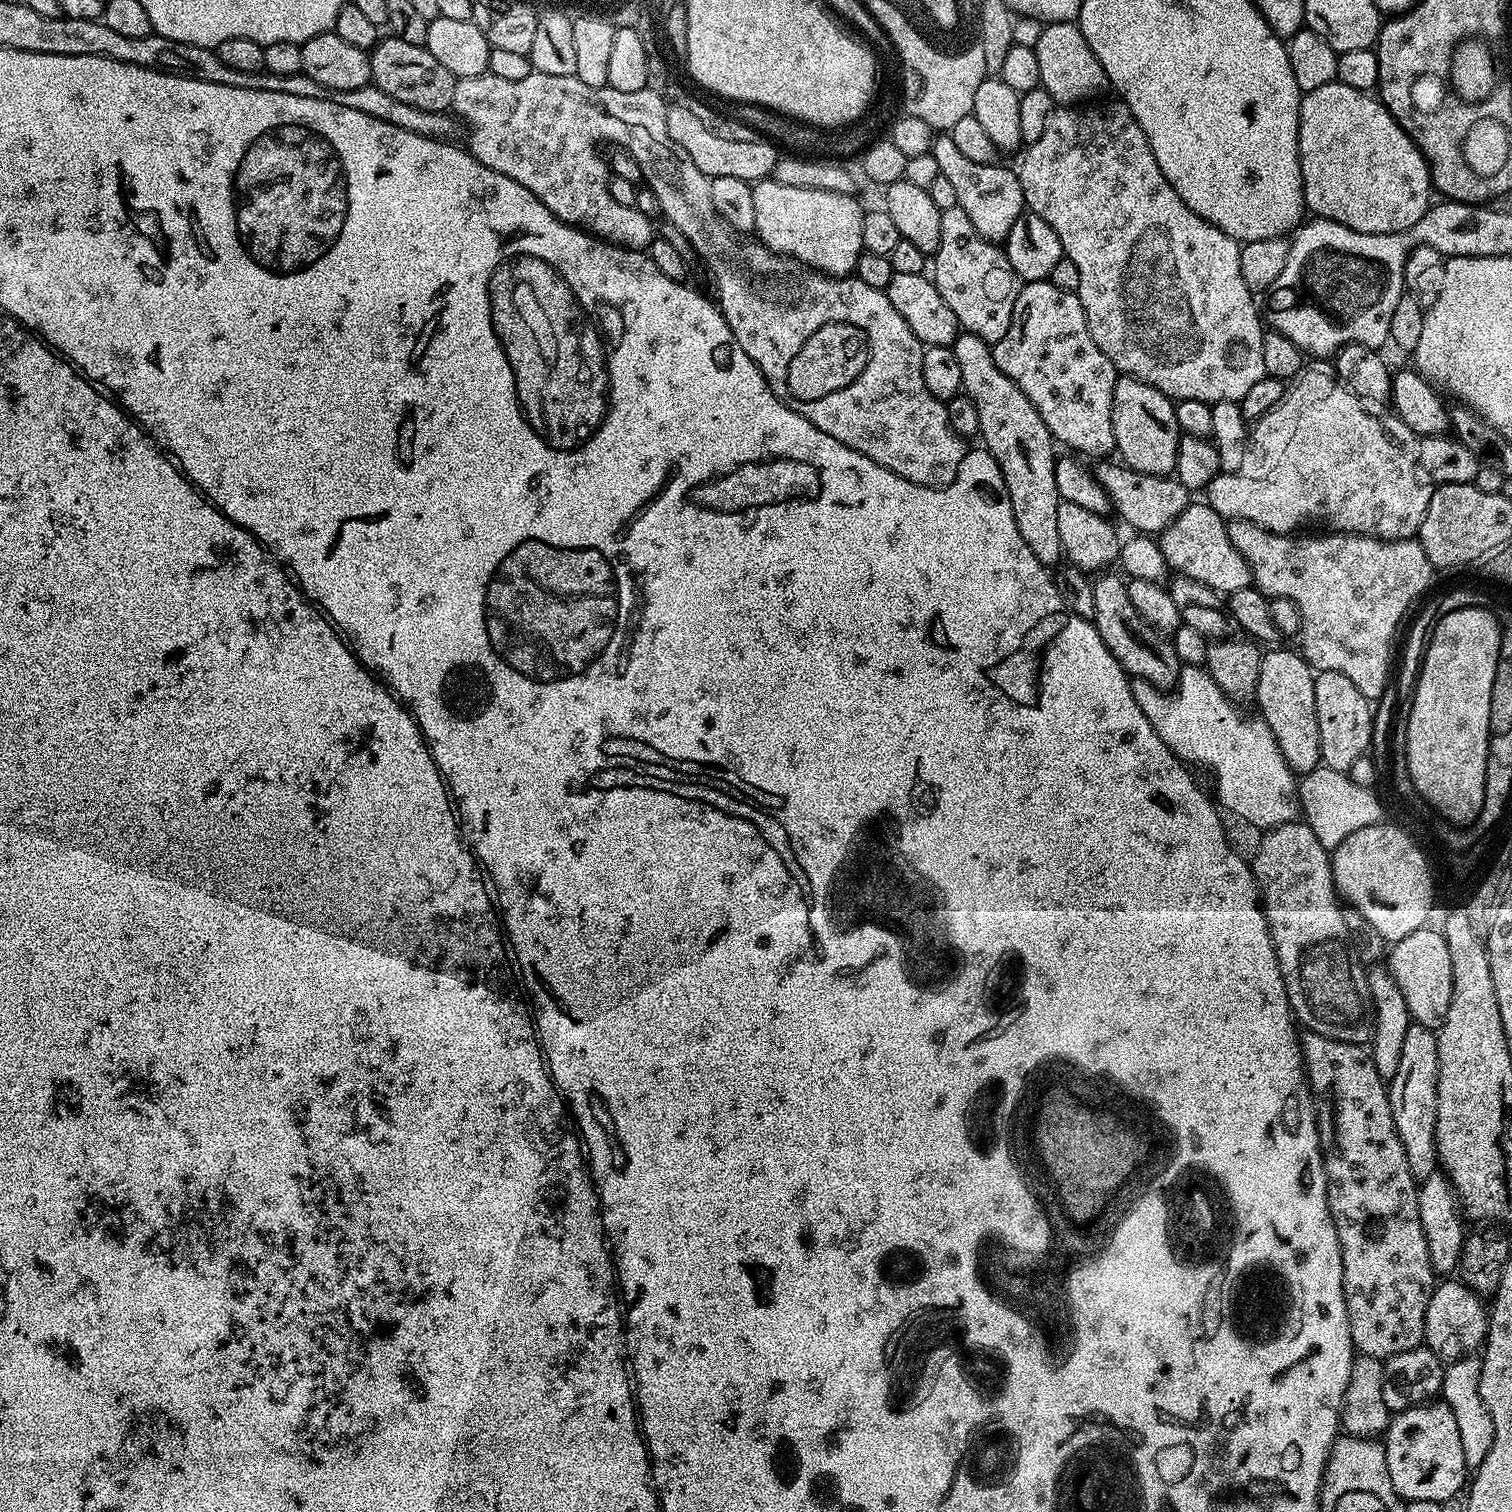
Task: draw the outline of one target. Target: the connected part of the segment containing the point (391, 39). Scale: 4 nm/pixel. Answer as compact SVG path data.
M389 35L371 49L370 55L371 83L390 94L390 98L398 98L398 102L406 102L406 106L414 106L418 110L448 112L451 109L458 77L450 74L450 70L446 70L446 66L442 66L442 62L438 62L438 58L434 58L423 44L402 42L397 36Z

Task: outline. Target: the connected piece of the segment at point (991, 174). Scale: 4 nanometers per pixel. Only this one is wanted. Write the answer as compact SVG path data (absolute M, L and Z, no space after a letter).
M940 134L933 139L931 154L938 162L940 175L954 185L956 207L966 210L966 218L974 222L974 230L987 240L1007 241L1011 227L1026 212L1019 175L1013 169L1011 172L1008 168L1000 168L999 163L983 164L966 158L958 146L954 146L954 138L950 134Z

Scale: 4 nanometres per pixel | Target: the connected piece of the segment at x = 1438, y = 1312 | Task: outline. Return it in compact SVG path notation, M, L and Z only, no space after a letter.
M1456 1278L1445 1280L1448 1280L1445 1284L1444 1281L1437 1283L1432 1289L1432 1297L1426 1306L1424 1344L1434 1350L1434 1354L1438 1354L1441 1360L1451 1362L1473 1355L1485 1343L1489 1309L1480 1293L1473 1288L1467 1288Z

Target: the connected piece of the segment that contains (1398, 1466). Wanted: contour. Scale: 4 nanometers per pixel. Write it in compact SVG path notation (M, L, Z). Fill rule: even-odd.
M1413 1404L1406 1411L1395 1413L1388 1421L1388 1430L1383 1433L1382 1443L1386 1470L1390 1470L1390 1482L1394 1482L1394 1490L1401 1500L1448 1502L1451 1496L1459 1492L1461 1495L1470 1466L1462 1454L1462 1434L1448 1404Z

